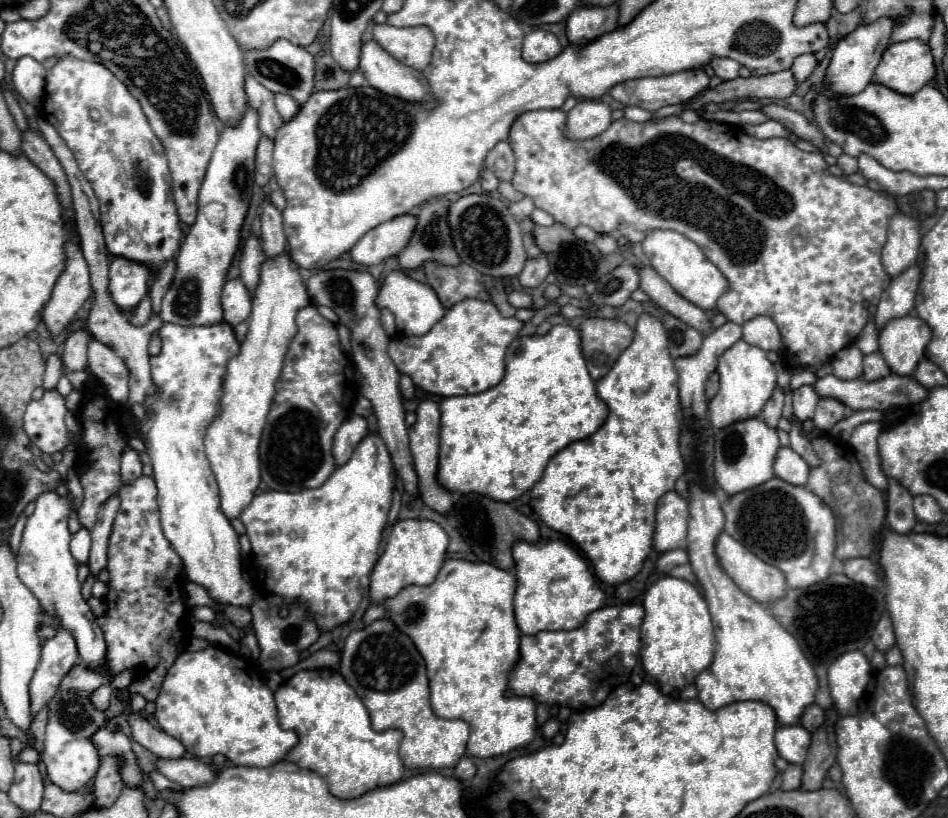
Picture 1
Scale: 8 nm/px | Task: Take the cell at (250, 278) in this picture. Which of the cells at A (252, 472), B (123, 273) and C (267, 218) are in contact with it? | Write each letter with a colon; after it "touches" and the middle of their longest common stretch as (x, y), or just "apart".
A: touches (258, 274)
B: apart
C: touches (261, 246)

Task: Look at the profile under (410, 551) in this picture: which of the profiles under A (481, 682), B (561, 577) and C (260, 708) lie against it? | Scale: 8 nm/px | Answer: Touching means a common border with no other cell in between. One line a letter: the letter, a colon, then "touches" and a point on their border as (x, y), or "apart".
A: touches (415, 584)
B: apart
C: apart

